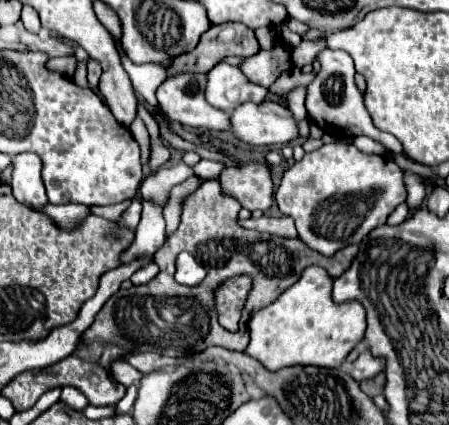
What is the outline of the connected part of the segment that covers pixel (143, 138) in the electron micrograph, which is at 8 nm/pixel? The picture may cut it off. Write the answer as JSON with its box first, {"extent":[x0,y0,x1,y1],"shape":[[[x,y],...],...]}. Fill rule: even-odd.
{"extent":[129,118,150,164],"shape":[[[135,118],[129,126],[129,130],[133,133],[133,137],[139,143],[141,149],[141,164],[148,162],[150,153],[150,138],[146,126],[141,118]]]}

